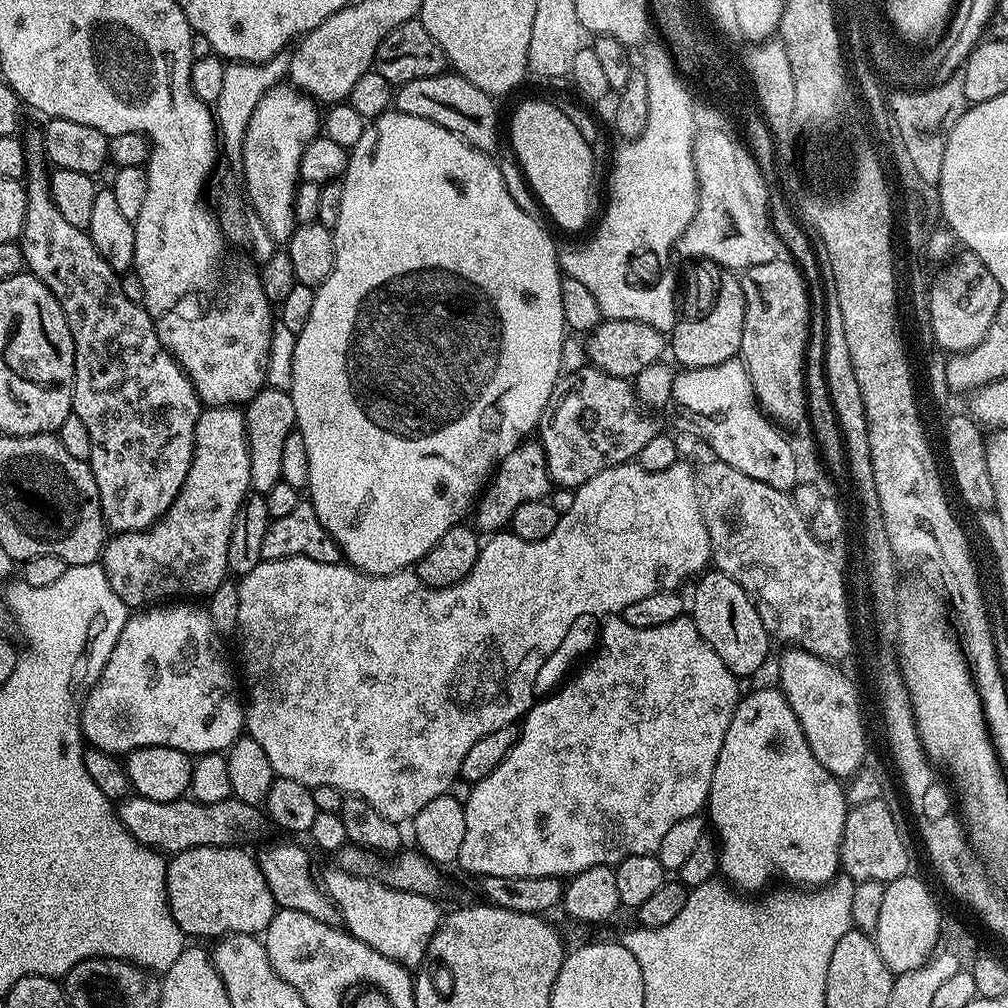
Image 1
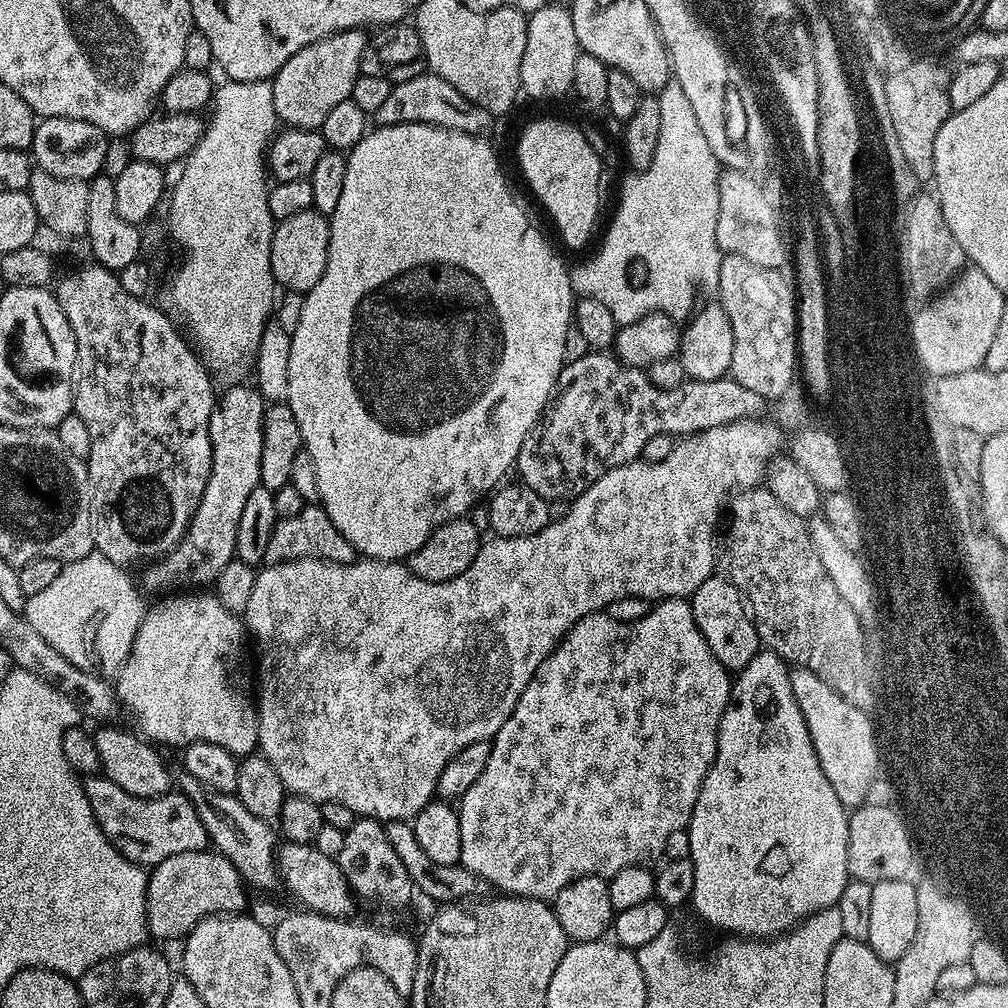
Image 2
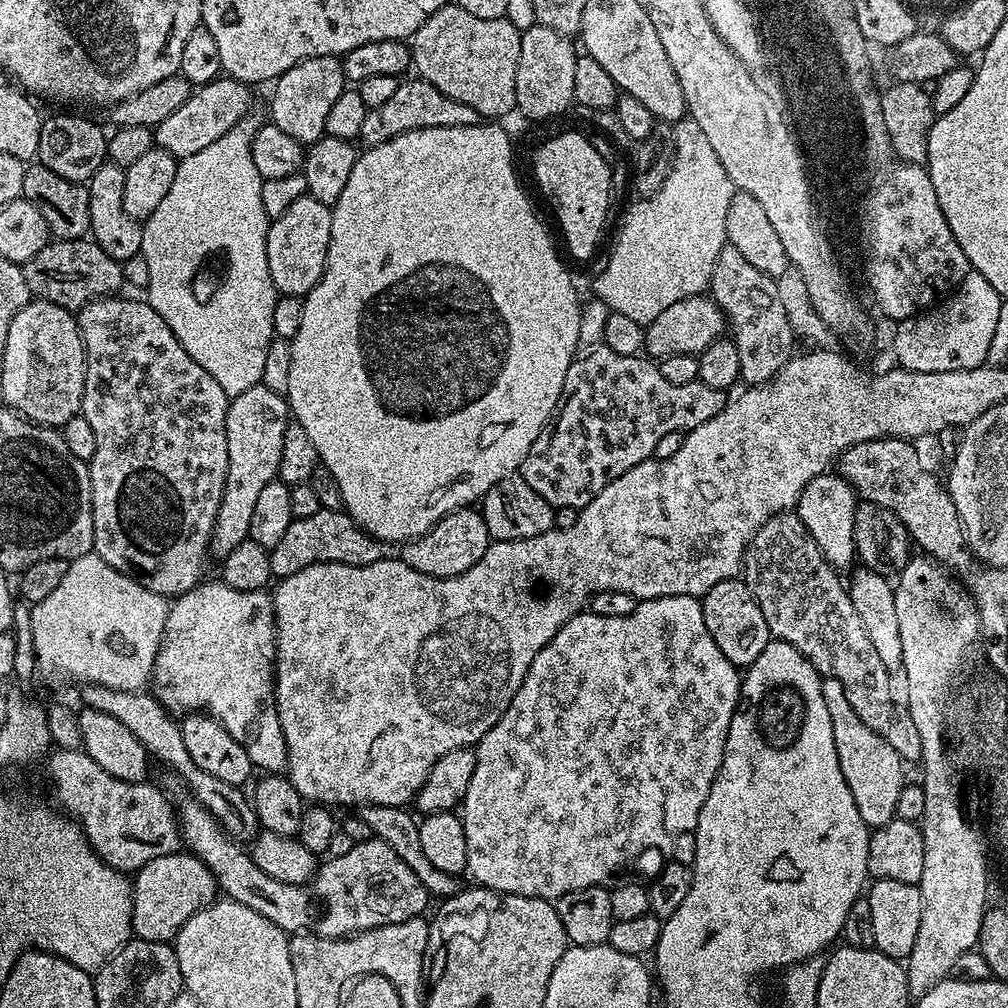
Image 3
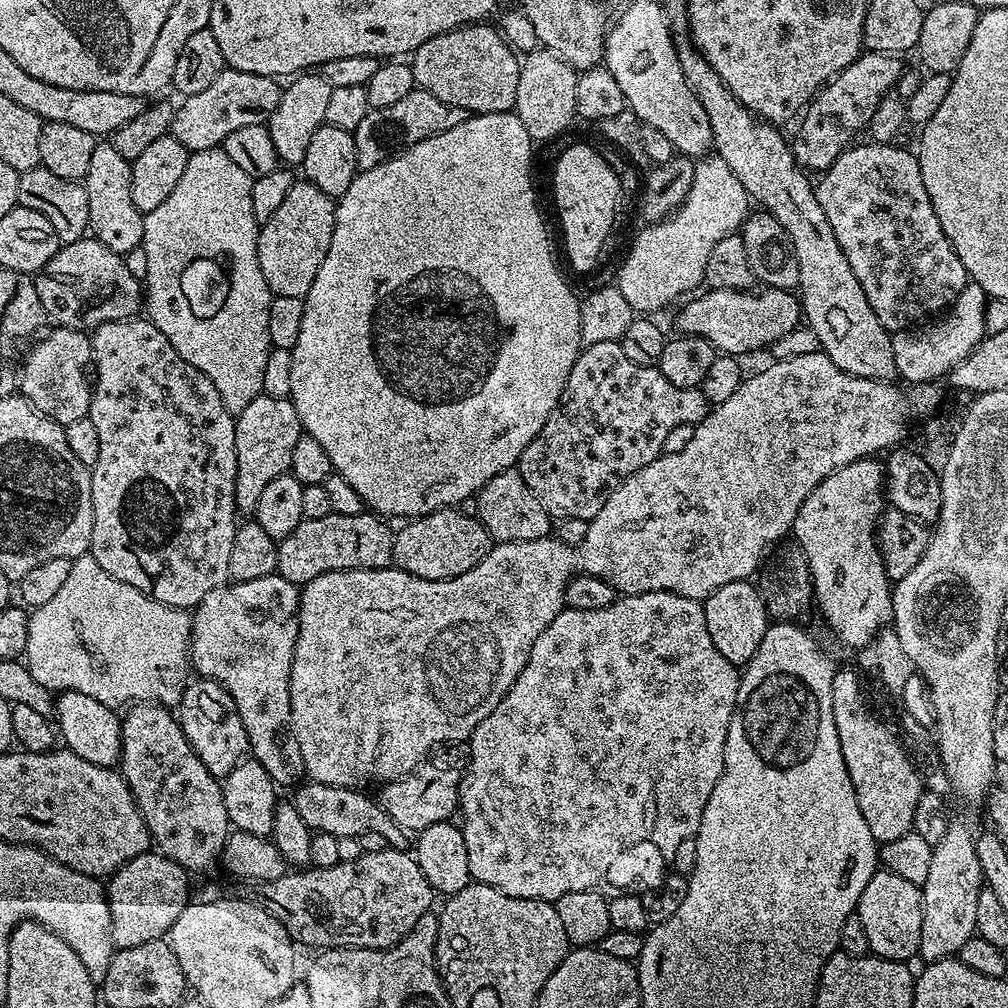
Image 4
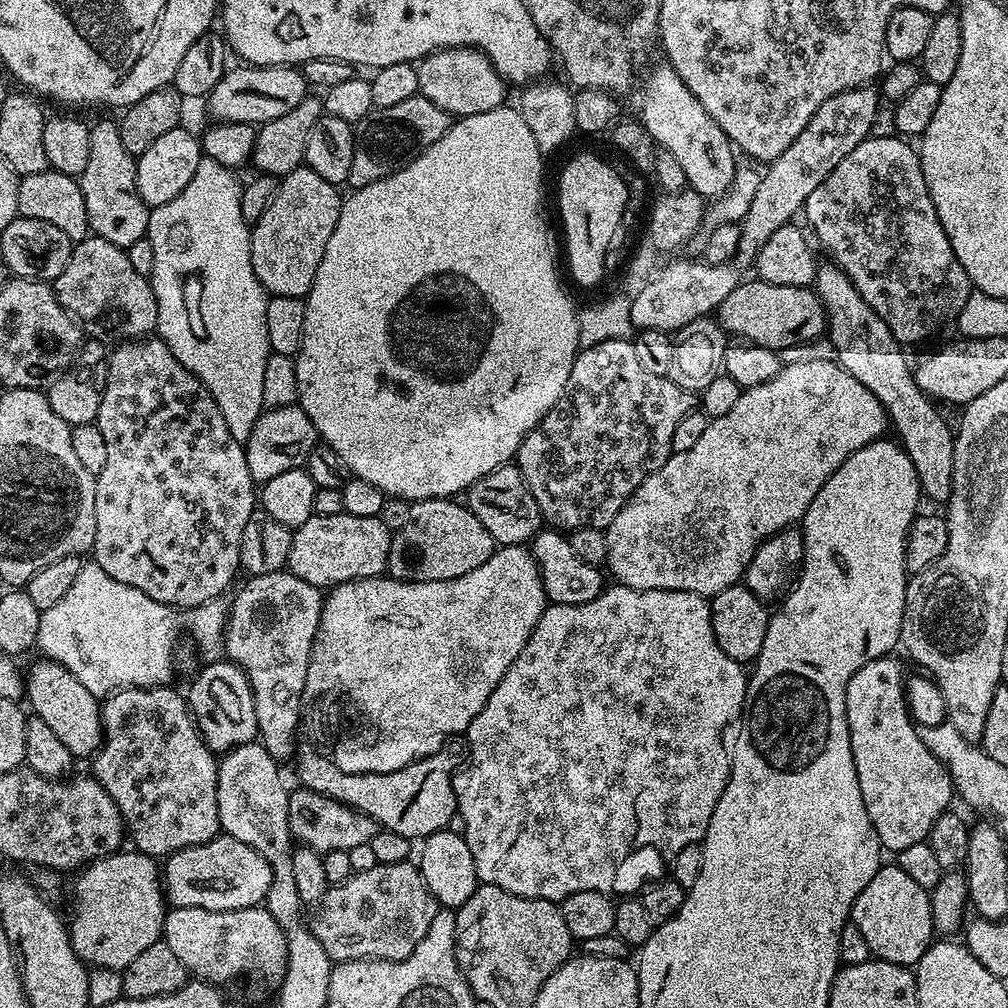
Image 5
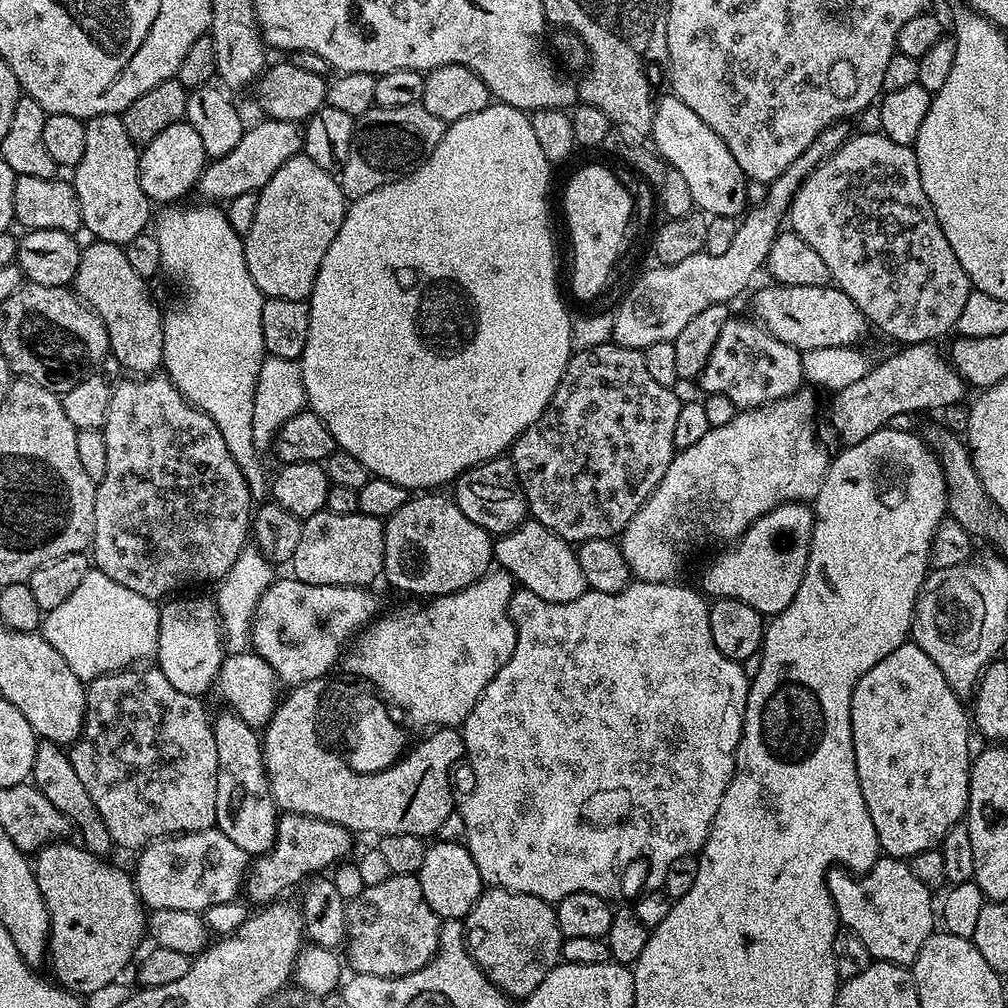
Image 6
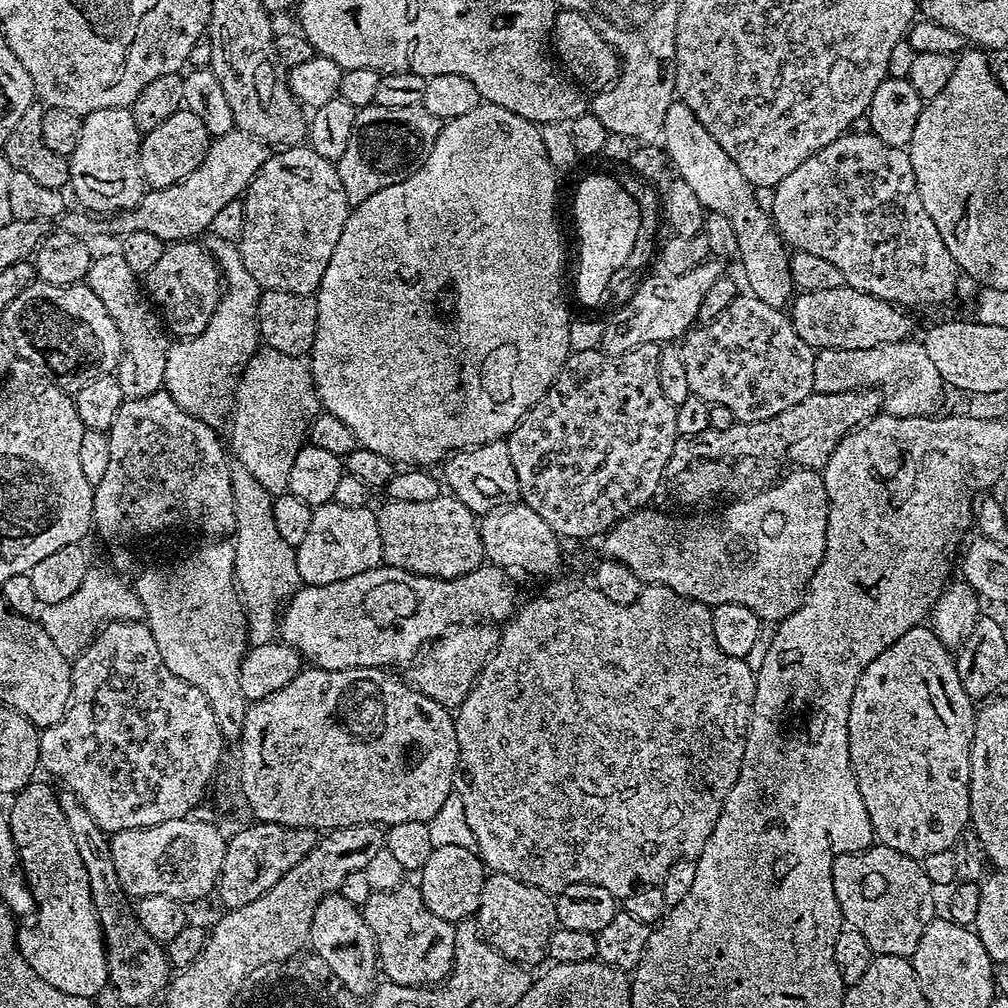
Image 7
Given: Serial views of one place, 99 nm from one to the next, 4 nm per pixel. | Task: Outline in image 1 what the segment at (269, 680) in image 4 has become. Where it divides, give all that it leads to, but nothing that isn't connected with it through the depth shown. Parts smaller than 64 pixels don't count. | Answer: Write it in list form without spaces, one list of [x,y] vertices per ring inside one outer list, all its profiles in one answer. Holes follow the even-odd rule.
[[[168,602],[129,615],[99,680],[91,685],[88,697],[83,697],[79,705],[80,735],[91,747],[109,754],[127,754],[150,746],[203,754],[224,752],[240,739],[245,726],[237,673],[232,673],[224,657],[221,637],[207,611],[192,604],[195,603]]]

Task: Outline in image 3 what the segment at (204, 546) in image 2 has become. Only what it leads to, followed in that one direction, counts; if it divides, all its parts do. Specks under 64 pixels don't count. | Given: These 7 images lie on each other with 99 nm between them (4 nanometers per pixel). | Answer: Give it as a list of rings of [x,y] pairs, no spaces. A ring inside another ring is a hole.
[[[262,382],[229,399],[226,410],[228,473],[222,506],[218,506],[218,518],[212,531],[210,552],[213,557],[223,558],[230,554],[230,550],[234,550],[234,546],[238,546],[238,542],[248,539],[250,518],[254,515],[258,494],[266,487],[266,482],[277,479],[282,460],[282,442],[289,422],[287,399]]]

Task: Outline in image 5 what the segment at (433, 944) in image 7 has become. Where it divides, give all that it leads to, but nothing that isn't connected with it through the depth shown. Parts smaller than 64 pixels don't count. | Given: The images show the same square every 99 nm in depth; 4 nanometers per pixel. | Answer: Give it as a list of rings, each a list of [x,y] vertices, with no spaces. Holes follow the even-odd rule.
[[[376,863],[370,870],[353,872],[346,882],[331,885],[319,909],[320,917],[311,921],[310,927],[334,962],[404,960],[426,938],[437,907],[415,863]]]

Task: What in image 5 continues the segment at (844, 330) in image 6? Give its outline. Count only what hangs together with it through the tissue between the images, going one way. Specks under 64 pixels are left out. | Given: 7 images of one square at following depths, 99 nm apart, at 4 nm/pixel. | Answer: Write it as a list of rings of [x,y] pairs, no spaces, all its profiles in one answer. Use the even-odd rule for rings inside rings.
[[[759,278],[745,279],[720,303],[718,319],[729,337],[739,338],[741,341],[756,344],[759,348],[781,350],[799,344],[810,343],[823,337],[826,332],[826,317],[824,307],[811,287],[799,288],[798,286],[778,286]]]

